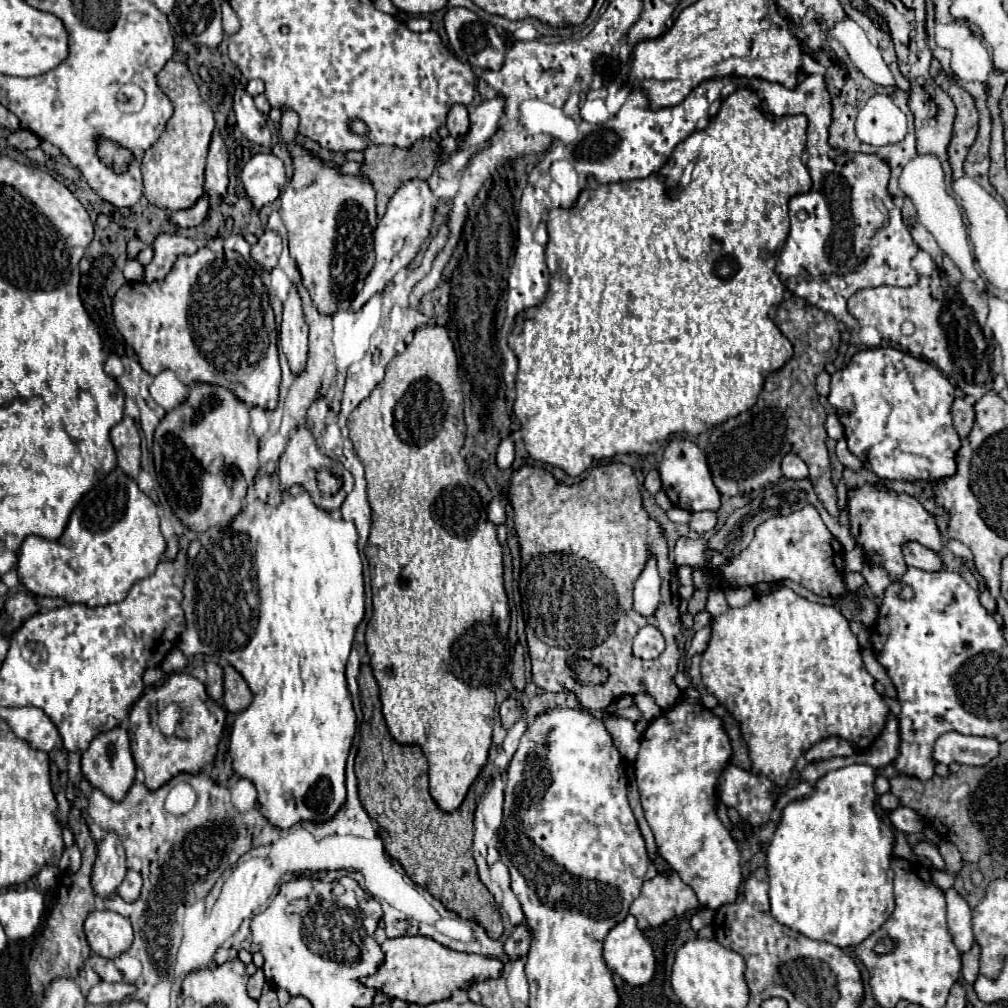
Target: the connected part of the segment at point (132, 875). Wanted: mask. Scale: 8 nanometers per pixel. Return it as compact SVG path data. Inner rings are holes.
M127 870L127 876L125 876L123 884L117 888L117 894L131 904L131 900L139 900L141 888L143 888L141 874L139 872L133 872L133 870Z

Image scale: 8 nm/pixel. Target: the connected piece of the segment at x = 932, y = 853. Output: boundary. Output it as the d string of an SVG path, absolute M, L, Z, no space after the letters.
M919 842L919 844L913 848L913 852L915 852L917 856L927 858L937 870L941 870L941 872L947 870L947 868L945 868L945 862L943 862L943 858L941 858L941 854L939 854L939 850L937 850L937 846L933 846L933 844L929 844L929 842Z

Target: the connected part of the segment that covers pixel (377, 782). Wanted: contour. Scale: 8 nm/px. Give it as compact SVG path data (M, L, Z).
M369 666L361 668L361 674L357 678L359 682L359 692L363 694L363 704L367 706L367 722L369 722L369 732L361 734L361 744L355 758L355 774L359 780L359 800L363 804L363 808L367 810L367 814L371 816L371 820L375 820L379 824L381 834L389 840L383 842L385 852L397 860L405 874L419 884L421 888L425 888L433 898L437 898L447 910L455 912L457 916L465 918L465 920L475 920L479 926L485 928L485 932L489 934L489 938L497 940L503 934L503 922L499 916L499 906L495 902L495 898L489 894L489 890L481 884L479 876L477 876L477 866L471 854L471 846L473 846L473 812L477 806L477 792L475 790L485 790L485 780L483 776L489 776L487 772L483 772L477 782L471 786L467 798L465 798L465 806L461 806L461 812L453 812L447 814L443 810L439 810L439 806L433 802L433 798L429 796L429 782L427 782L427 760L423 756L423 752L417 746L401 746L397 744L387 730L387 724L383 720L381 714L381 701L377 682L373 678L373 672Z

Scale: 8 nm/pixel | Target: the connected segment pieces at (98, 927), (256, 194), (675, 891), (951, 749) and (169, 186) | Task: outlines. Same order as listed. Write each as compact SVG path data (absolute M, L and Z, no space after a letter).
M93 910L85 920L85 936L91 950L103 958L117 958L133 942L127 918L111 910Z
M259 152L243 166L241 180L255 208L271 204L287 182L283 160L271 152Z
M671 872L671 876L657 874L653 880L643 882L641 896L631 904L631 914L637 918L641 930L655 928L669 918L683 916L687 910L699 908L695 892Z
M947 732L935 742L933 760L941 764L967 764L983 766L999 756L999 742L995 738L963 736L959 732Z
M169 60L157 74L159 88L167 94L175 112L167 122L159 140L143 156L143 194L145 198L163 210L183 210L193 206L203 194L203 170L211 132L215 130L215 120L211 108L201 100L199 88L187 68L187 64Z

